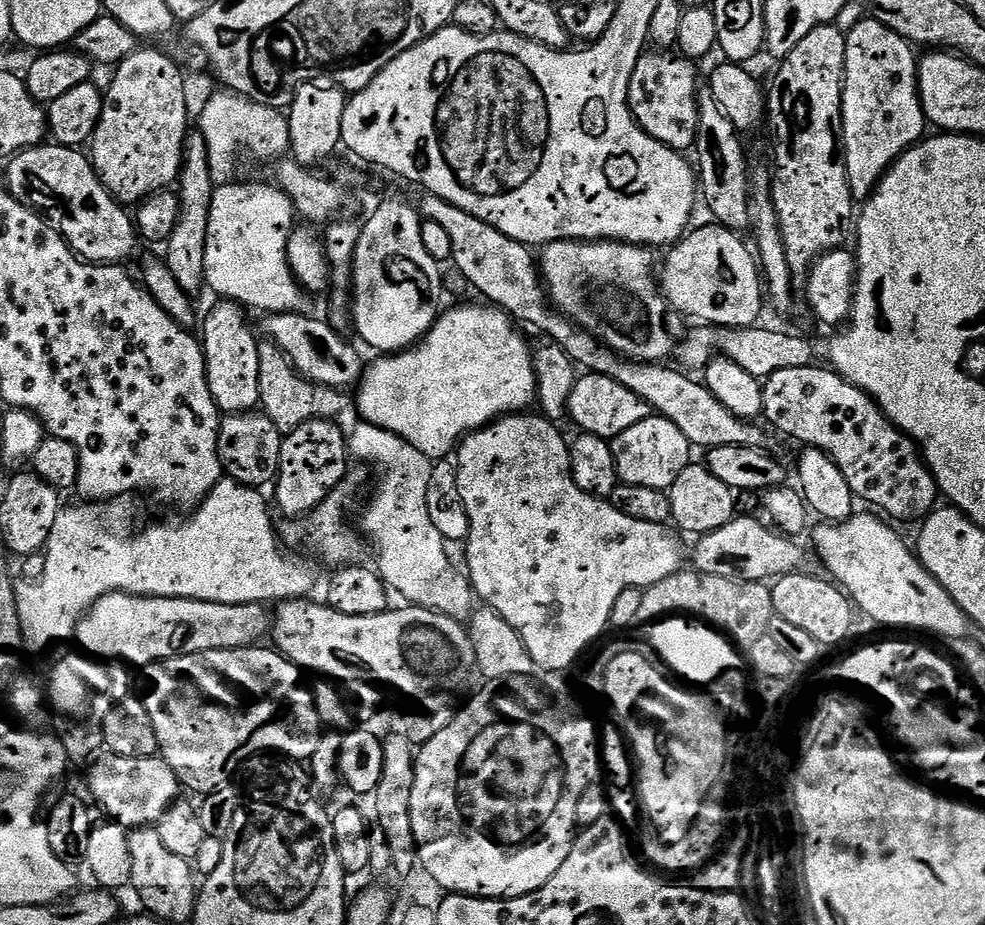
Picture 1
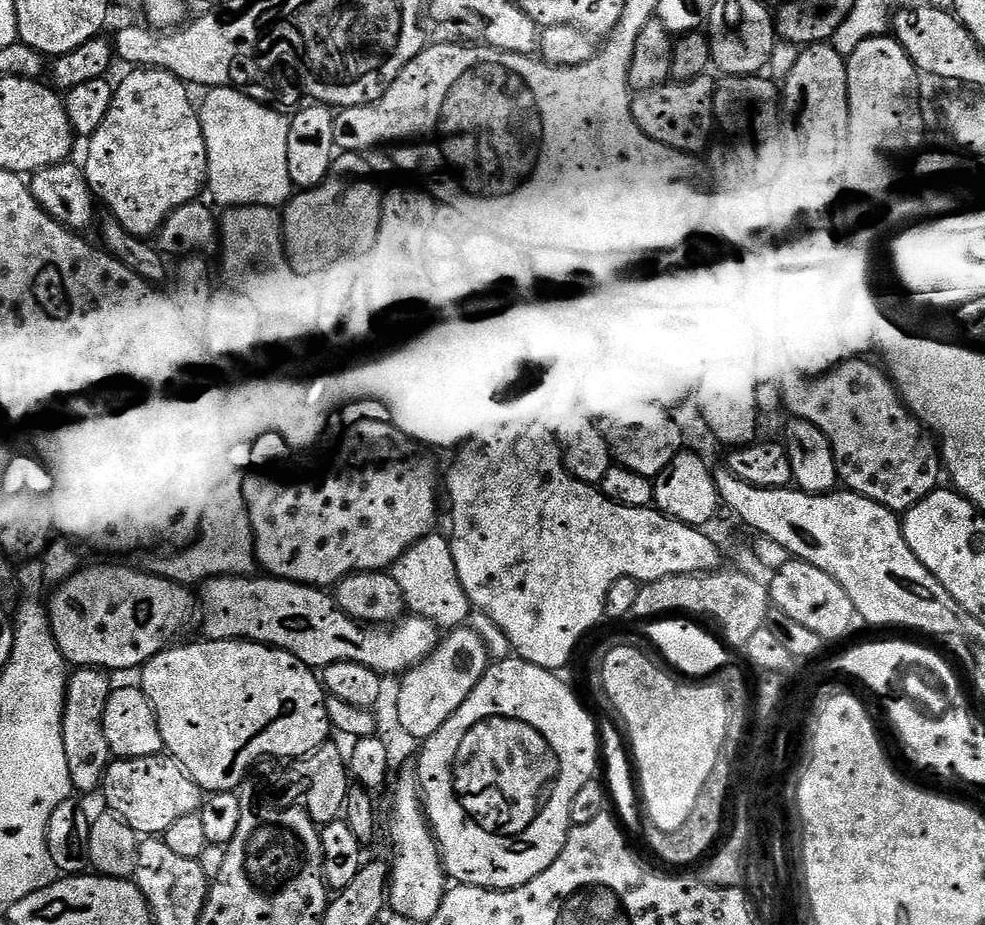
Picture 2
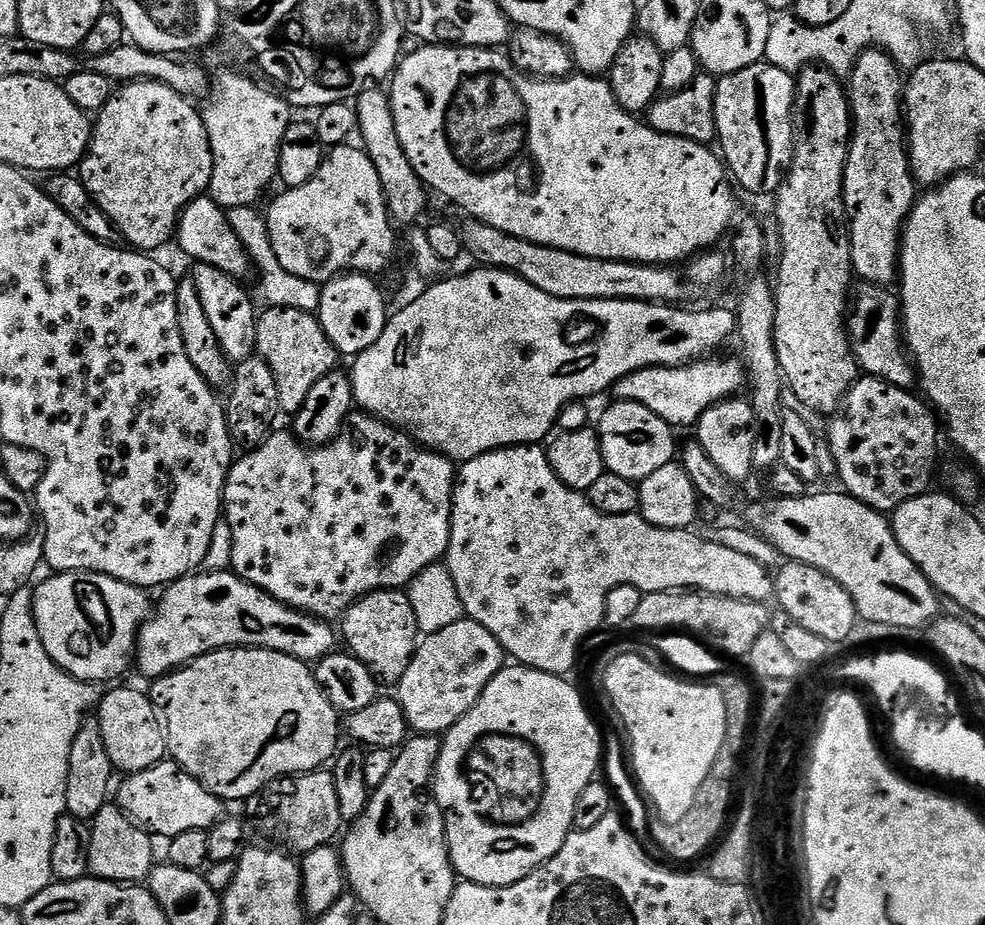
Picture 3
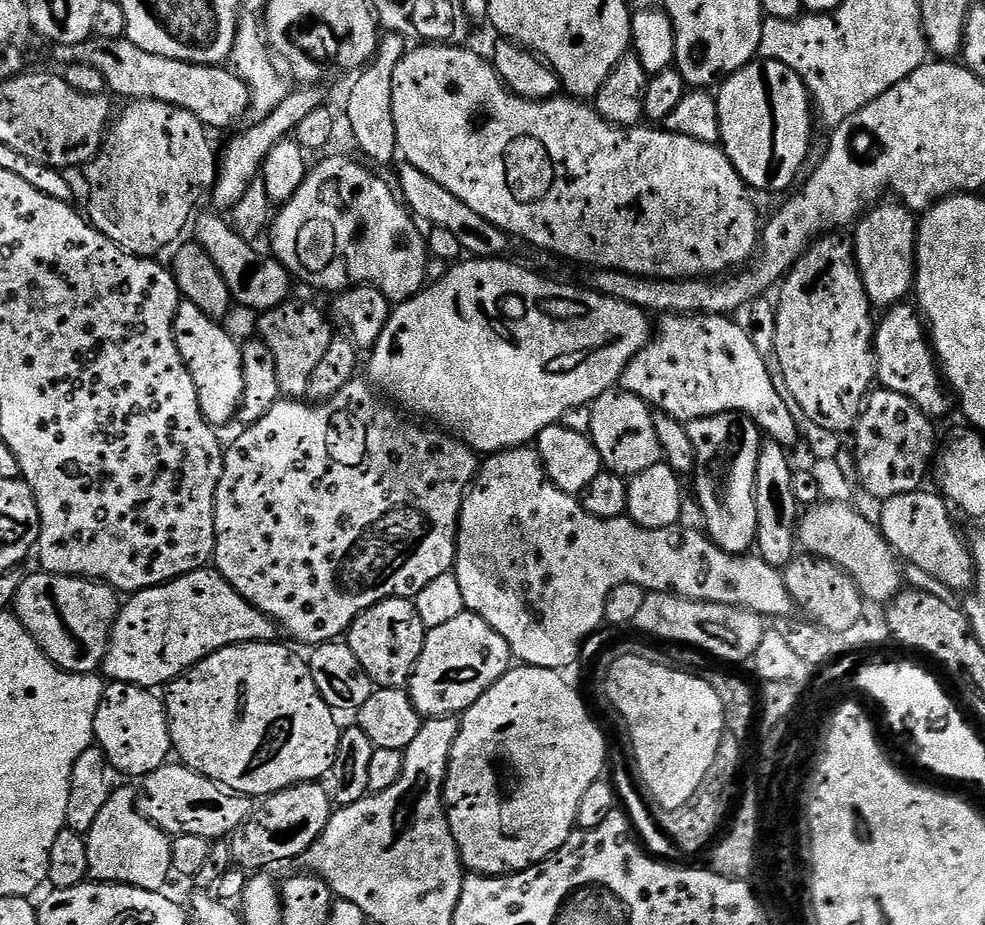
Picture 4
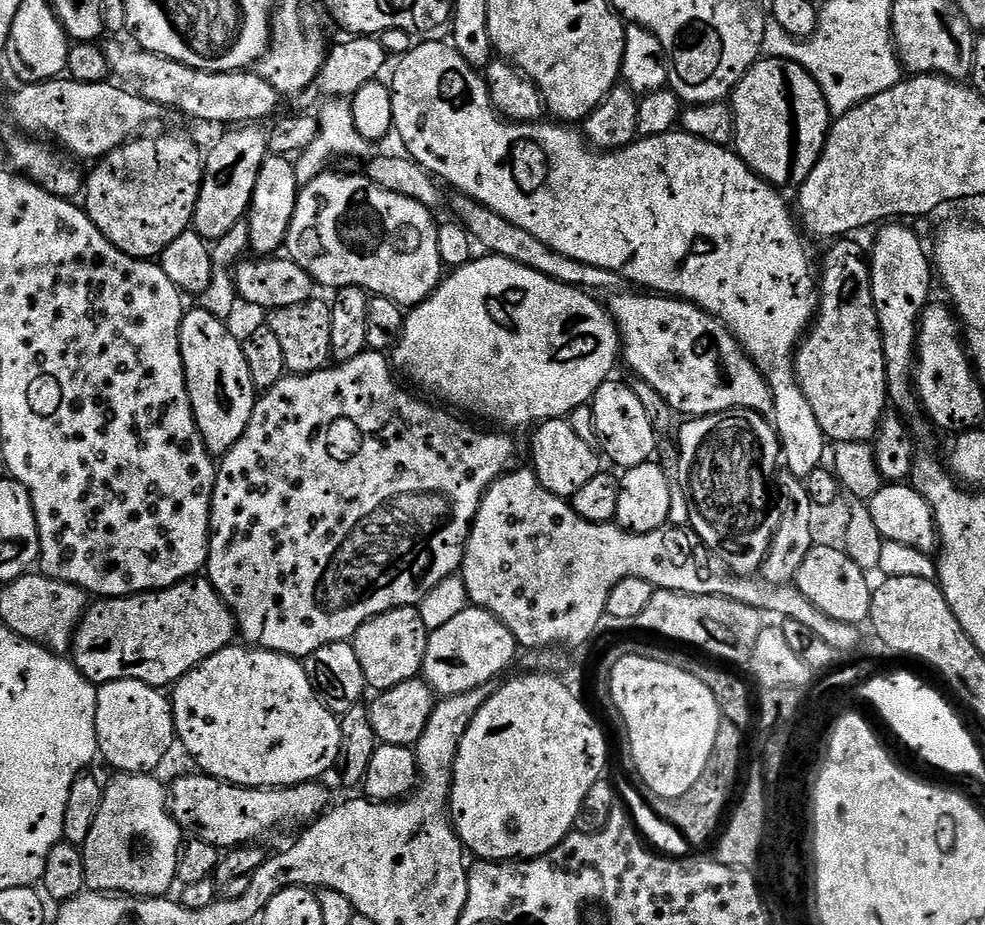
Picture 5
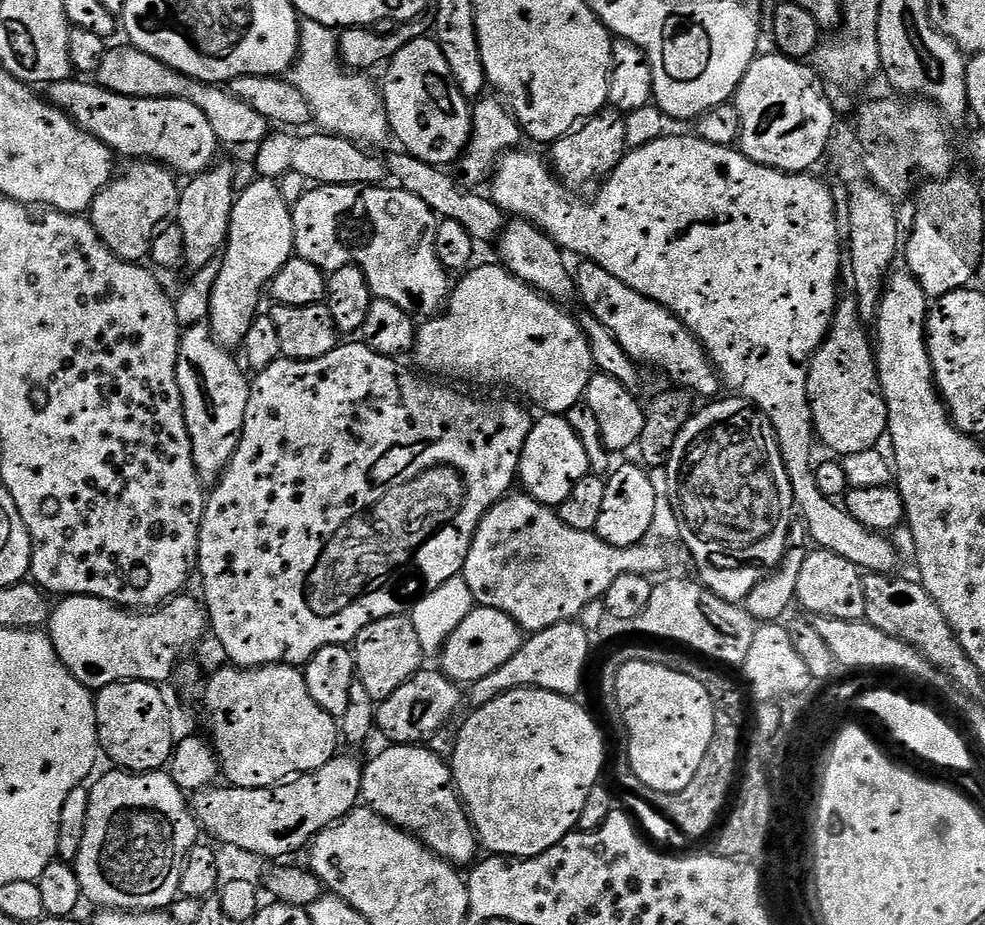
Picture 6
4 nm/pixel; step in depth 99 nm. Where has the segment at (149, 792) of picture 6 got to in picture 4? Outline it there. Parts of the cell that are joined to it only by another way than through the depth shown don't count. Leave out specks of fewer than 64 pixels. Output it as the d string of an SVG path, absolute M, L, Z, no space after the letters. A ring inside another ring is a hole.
M135 787L120 788L109 795L98 813L94 826L86 833L88 874L93 881L106 884L129 884L151 892L161 891L172 870L172 840L168 833L154 826L136 809Z

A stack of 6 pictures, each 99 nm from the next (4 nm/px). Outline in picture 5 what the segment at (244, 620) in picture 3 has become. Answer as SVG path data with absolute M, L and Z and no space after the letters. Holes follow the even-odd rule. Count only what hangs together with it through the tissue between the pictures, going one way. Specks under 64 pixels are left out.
M193 578L191 580L183 580L182 583L176 584L172 588L162 588L159 592L141 592L139 596L122 596L119 598L100 598L95 602L89 603L88 611L80 619L80 625L76 627L76 637L72 640L70 649L71 659L79 672L94 685L109 684L115 680L141 680L146 682L152 688L161 690L167 689L169 686L175 685L176 681L188 675L193 668L196 668L204 660L214 655L218 650L229 647L233 643L232 639L237 639L238 625L236 623L236 613L229 608L228 603L224 601L218 594L218 590L214 590L207 578Z

